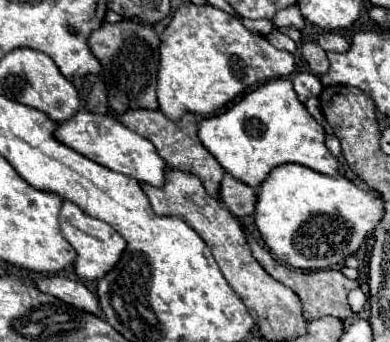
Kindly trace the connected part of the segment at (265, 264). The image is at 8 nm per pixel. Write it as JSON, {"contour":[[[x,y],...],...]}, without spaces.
{"contour":[[[245,229],[245,233],[247,233],[247,243],[249,243],[251,251],[253,251],[253,257],[261,263],[261,267],[263,267],[271,277],[275,277],[279,283],[287,285],[289,289],[293,289],[293,291],[301,297],[301,301],[303,301],[303,317],[305,317],[307,321],[321,319],[321,317],[325,317],[325,315],[333,315],[333,317],[339,317],[339,319],[345,321],[345,317],[351,317],[351,315],[353,315],[353,311],[351,311],[351,307],[349,307],[349,303],[347,303],[347,295],[349,295],[351,289],[355,289],[355,287],[359,285],[357,281],[347,279],[341,271],[335,271],[335,269],[309,271],[309,273],[291,269],[291,267],[279,263],[265,247],[261,247],[261,245],[255,241],[255,237],[253,237],[247,229]]]}

